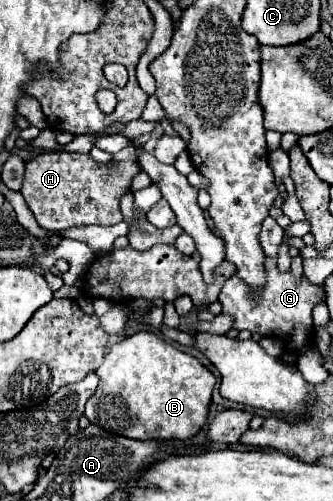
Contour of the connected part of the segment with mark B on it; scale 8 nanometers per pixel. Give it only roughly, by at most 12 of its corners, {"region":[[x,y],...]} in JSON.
{"region":[[153,331],[115,343],[85,417],[189,439],[215,375]]}

